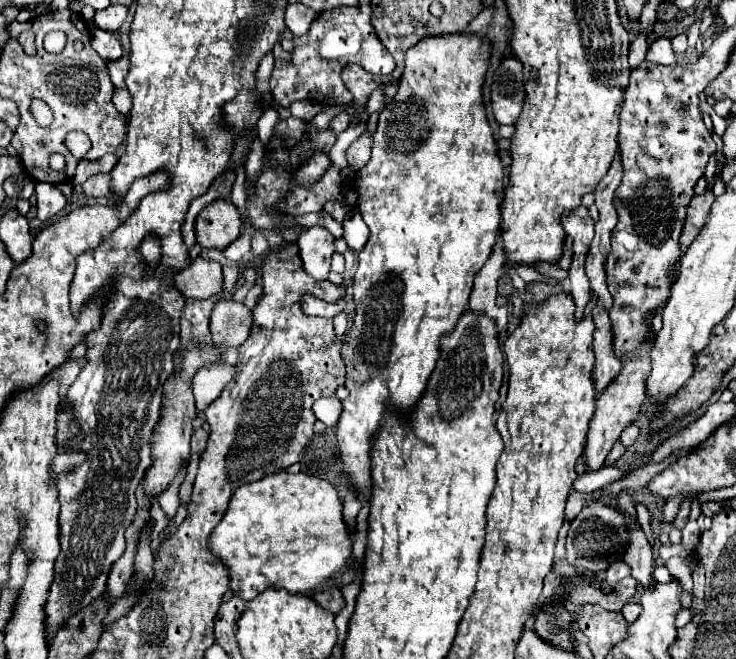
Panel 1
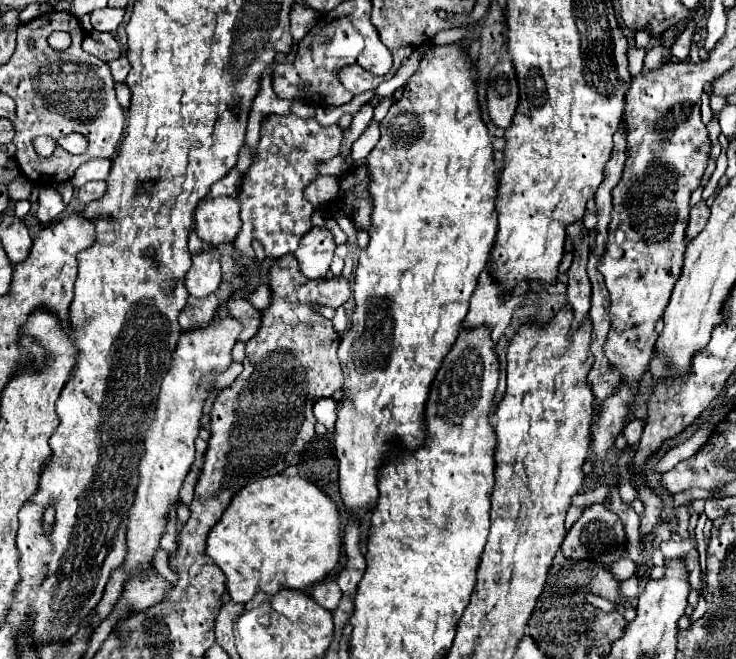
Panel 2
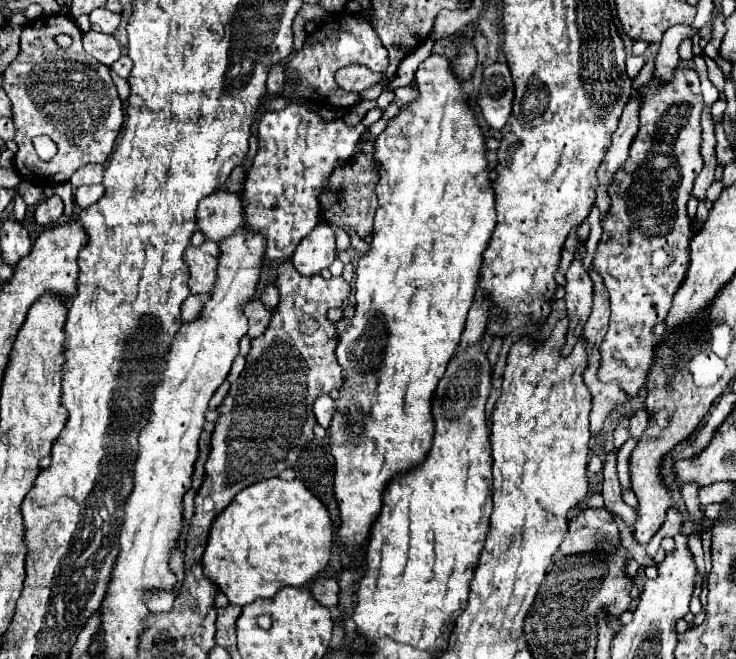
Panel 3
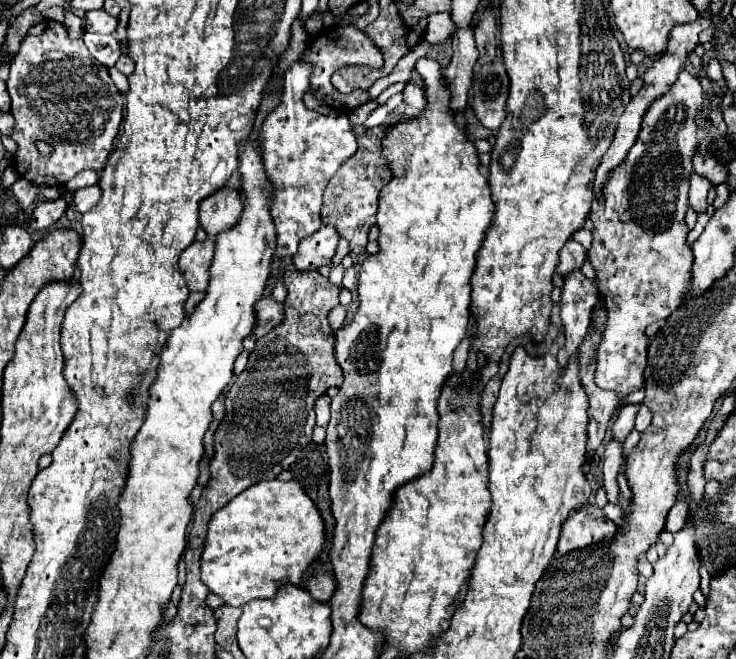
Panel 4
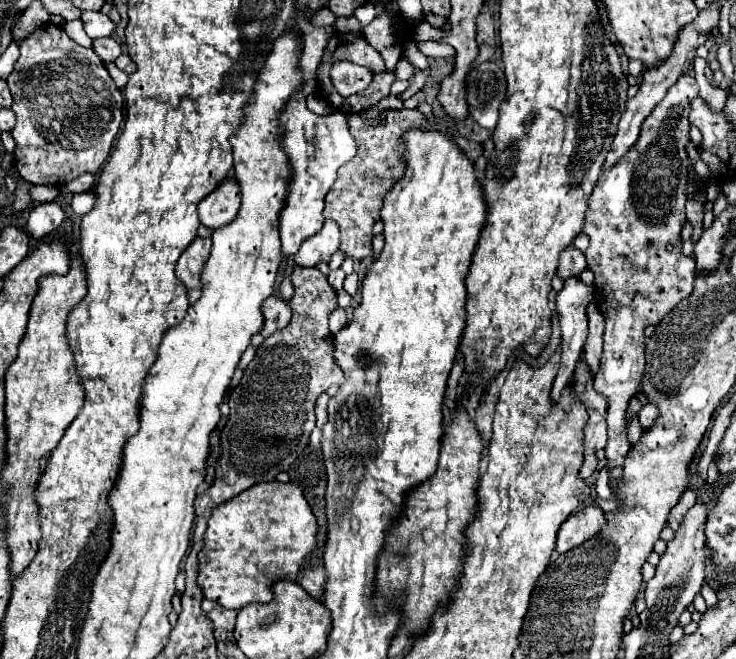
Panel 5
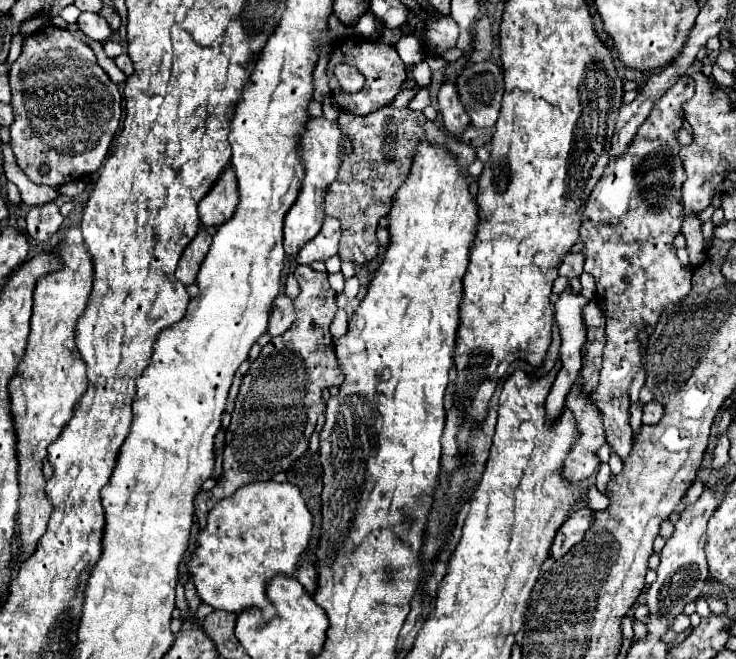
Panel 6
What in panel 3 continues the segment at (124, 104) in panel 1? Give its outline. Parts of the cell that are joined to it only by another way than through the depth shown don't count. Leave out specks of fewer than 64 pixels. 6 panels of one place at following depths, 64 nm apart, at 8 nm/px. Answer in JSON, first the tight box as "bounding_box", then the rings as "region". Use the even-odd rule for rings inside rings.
{"bounding_box":[112,72,130,102],"region":[[[112,72],[112,80],[114,80],[116,88],[118,88],[118,96],[120,96],[120,100],[126,102],[128,96],[130,96],[130,84],[128,84],[128,80],[126,80],[126,78],[120,78],[116,72]]]}

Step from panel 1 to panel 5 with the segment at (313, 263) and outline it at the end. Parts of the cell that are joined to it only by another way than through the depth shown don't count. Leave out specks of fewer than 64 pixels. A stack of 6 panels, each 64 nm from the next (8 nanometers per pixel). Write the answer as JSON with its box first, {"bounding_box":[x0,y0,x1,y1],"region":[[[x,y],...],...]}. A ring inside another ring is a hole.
{"bounding_box":[294,220,340,266],"region":[[[326,220],[322,230],[300,246],[300,252],[294,256],[294,262],[298,266],[316,266],[318,262],[328,262],[332,254],[338,250],[338,244],[340,244],[338,224],[334,220]]]}

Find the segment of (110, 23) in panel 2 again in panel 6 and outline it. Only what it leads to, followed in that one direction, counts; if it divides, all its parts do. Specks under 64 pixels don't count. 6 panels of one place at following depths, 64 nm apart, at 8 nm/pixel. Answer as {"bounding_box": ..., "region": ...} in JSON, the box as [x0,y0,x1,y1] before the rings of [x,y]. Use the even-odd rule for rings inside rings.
{"bounding_box":[76,12,112,42],"region":[[[82,12],[76,20],[76,26],[82,30],[84,36],[98,42],[106,42],[112,34],[108,22],[100,14],[92,14],[92,12]]]}

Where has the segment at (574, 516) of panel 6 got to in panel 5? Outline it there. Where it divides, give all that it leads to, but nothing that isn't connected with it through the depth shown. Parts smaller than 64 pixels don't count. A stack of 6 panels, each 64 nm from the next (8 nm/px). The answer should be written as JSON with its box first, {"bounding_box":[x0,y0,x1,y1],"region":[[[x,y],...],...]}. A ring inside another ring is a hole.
{"bounding_box":[556,506,606,554],"region":[[[584,506],[576,510],[558,530],[558,540],[556,540],[556,552],[564,554],[574,546],[580,546],[584,540],[592,538],[602,526],[606,524],[604,512],[596,506]]]}

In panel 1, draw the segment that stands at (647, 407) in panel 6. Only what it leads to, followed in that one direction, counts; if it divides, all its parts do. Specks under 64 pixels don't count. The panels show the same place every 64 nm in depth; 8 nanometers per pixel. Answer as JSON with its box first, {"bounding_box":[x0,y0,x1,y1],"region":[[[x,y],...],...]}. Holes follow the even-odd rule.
{"bounding_box":[620,424,640,448],"region":[[[630,424],[624,432],[622,432],[622,436],[620,436],[620,442],[628,448],[628,446],[632,446],[634,442],[636,442],[636,438],[638,438],[638,434],[640,434],[640,428],[636,426],[636,424]]]}

